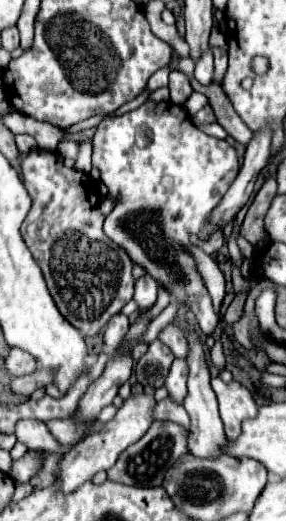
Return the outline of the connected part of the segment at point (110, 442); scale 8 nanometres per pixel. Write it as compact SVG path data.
M150 393L130 395L124 401L124 405L118 409L118 413L114 415L114 419L106 421L100 431L84 437L76 447L72 447L60 461L60 471L56 475L56 481L60 481L60 485L62 485L62 491L70 493L70 491L78 489L82 483L86 483L88 479L92 479L98 471L110 469L116 463L116 457L120 455L120 451L124 451L128 445L136 443L150 429L152 405L156 405L156 399Z

